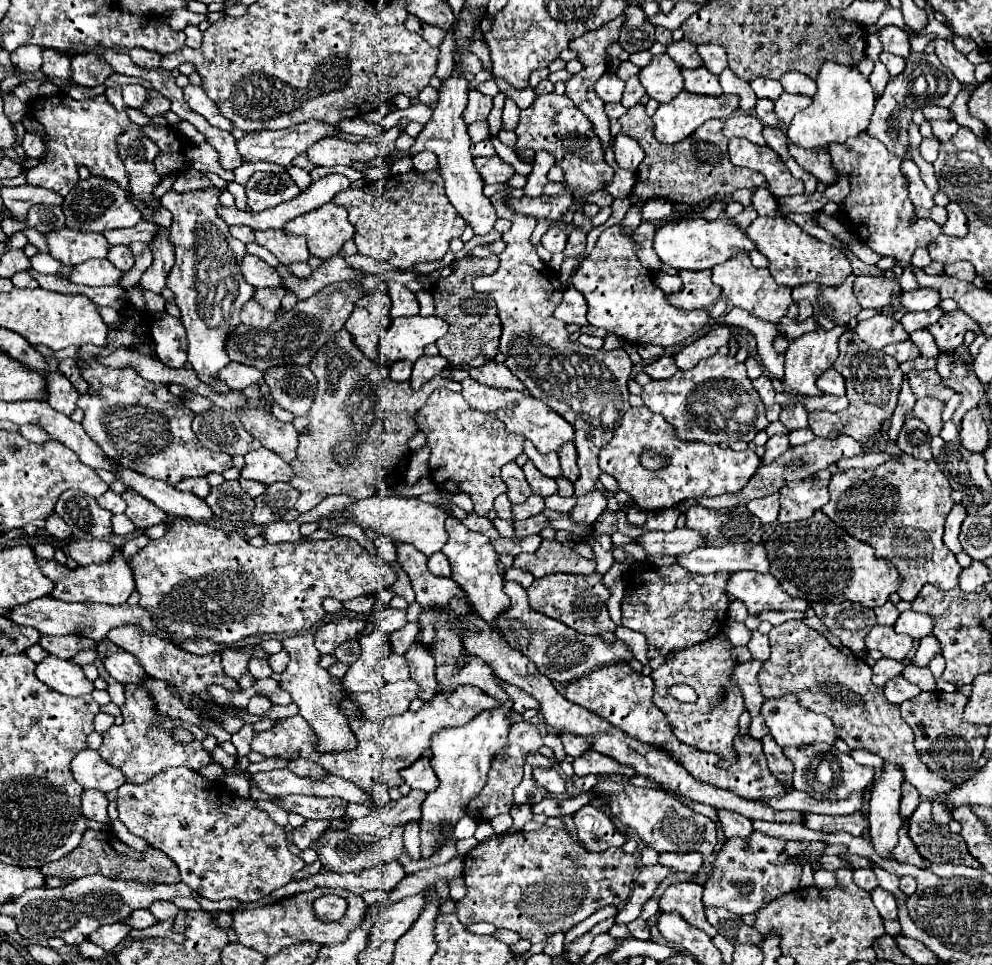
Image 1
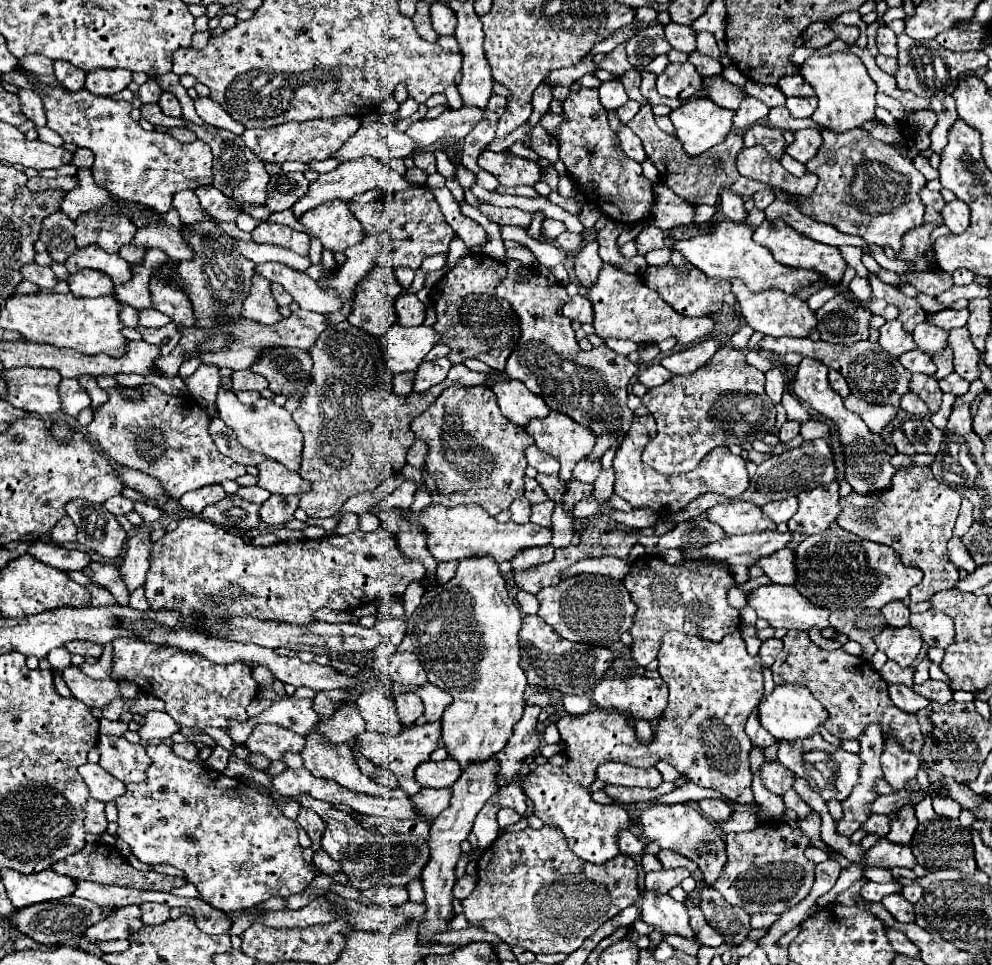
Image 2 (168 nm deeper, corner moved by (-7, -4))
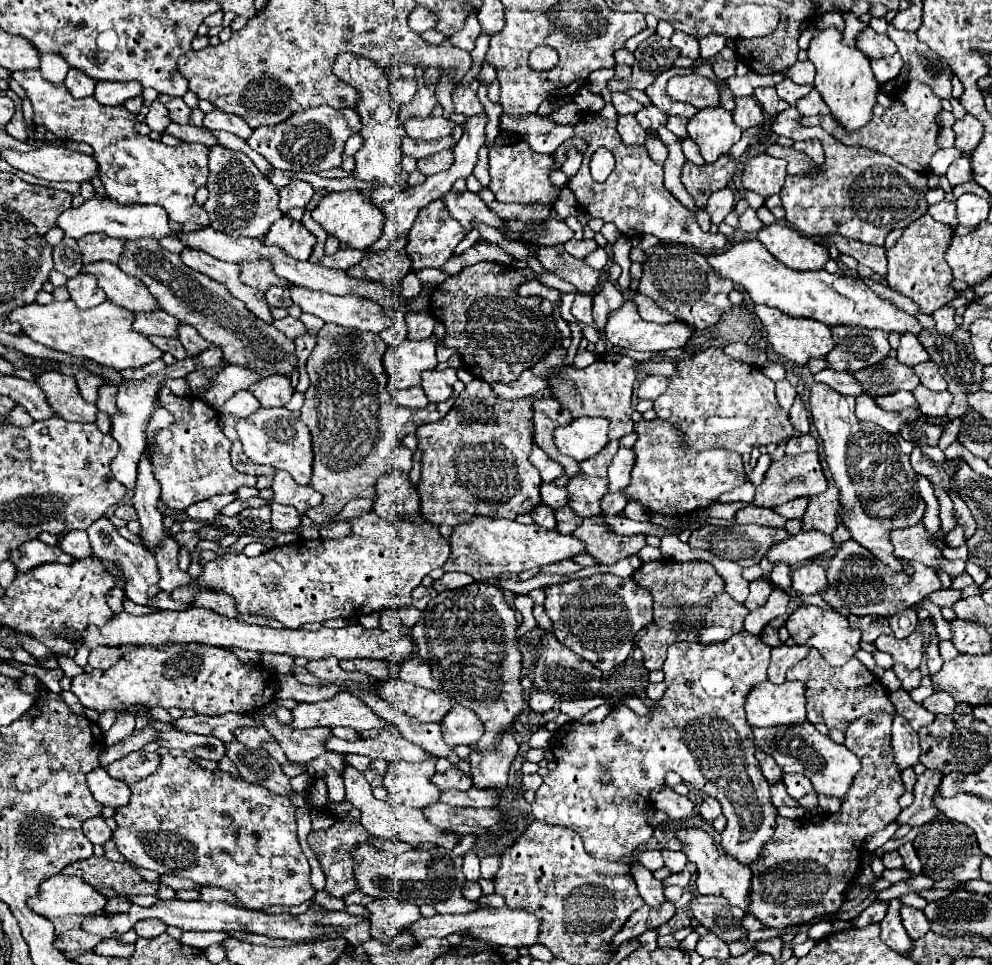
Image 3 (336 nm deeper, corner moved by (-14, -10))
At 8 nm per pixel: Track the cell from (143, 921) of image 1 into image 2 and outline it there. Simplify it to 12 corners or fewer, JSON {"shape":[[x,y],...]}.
{"shape":[[125,906],[87,930],[87,940],[117,940],[143,928],[141,908]]}

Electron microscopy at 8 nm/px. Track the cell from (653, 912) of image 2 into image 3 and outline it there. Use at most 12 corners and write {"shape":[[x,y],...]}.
{"shape":[[630,864],[640,896],[652,908],[664,898],[664,886],[642,864]]}

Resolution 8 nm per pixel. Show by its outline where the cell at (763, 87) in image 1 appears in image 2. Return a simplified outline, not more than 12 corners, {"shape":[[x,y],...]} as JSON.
{"shape":[[747,80],[745,92],[769,108],[785,106],[779,86]]}

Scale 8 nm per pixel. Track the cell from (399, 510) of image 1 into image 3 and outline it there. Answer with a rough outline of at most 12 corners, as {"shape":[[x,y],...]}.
{"shape":[[476,516],[444,572],[490,582],[584,554],[572,534]]}

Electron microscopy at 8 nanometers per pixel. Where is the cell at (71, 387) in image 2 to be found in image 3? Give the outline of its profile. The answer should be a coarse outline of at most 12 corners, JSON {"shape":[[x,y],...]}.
{"shape":[[88,370],[76,374],[84,400],[94,404],[102,380]]}

